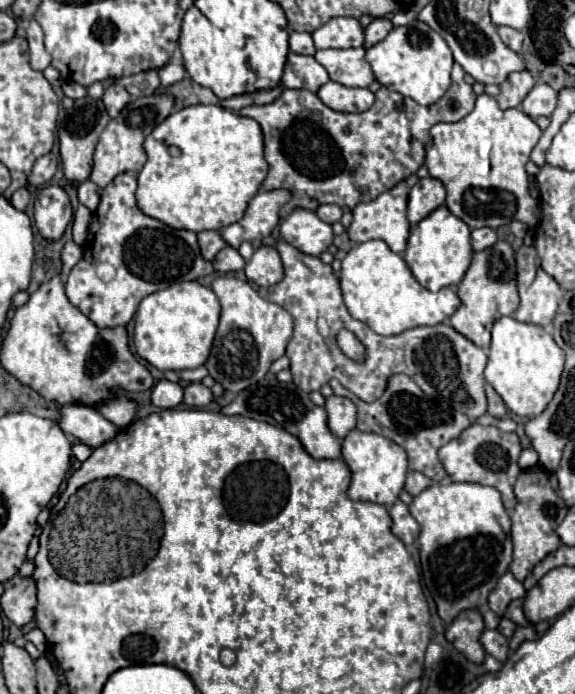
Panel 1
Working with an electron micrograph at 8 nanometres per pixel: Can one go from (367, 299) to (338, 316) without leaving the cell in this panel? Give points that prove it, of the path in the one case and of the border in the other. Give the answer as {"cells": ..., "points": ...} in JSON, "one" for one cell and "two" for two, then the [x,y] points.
{"cells":"two","points":[[338,274],[342,296],[351,317],[363,321],[375,333],[384,336],[398,335],[403,333],[403,331],[413,329]]}

